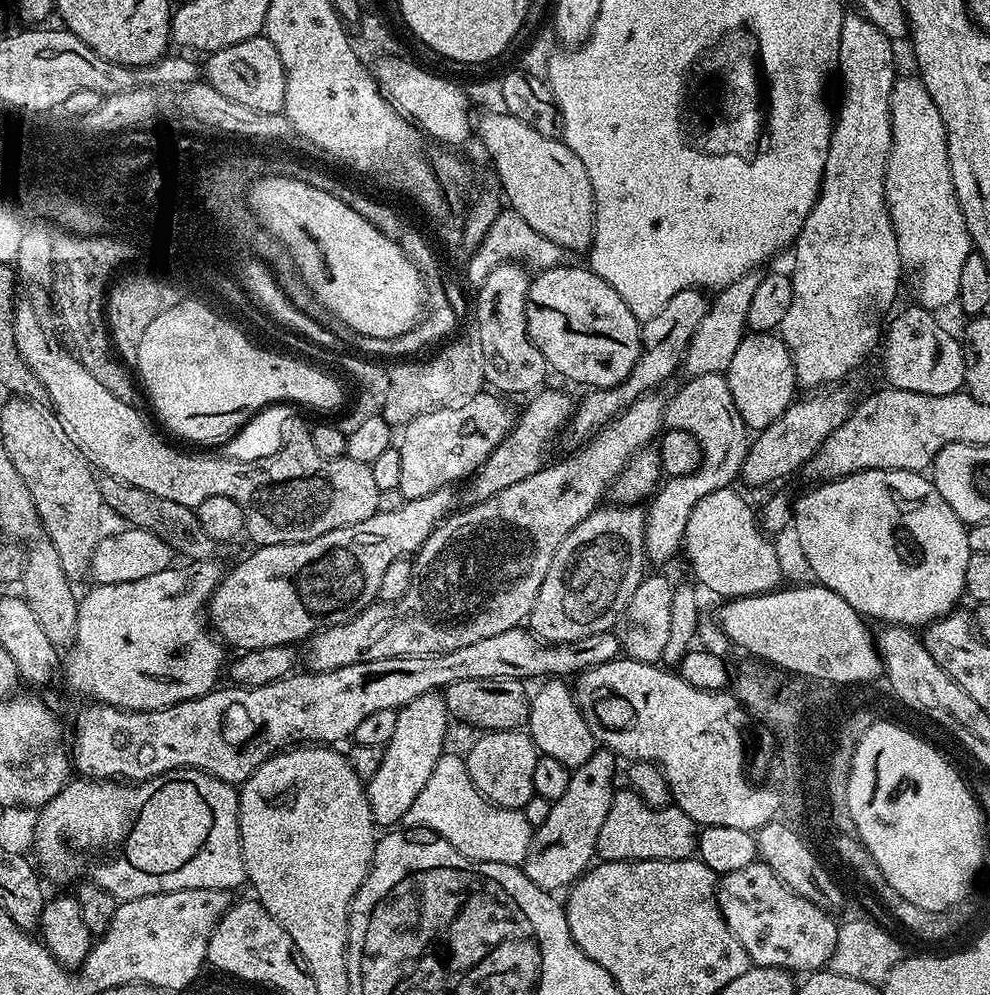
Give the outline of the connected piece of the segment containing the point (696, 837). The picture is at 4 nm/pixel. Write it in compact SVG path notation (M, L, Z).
M631 788L613 791L610 810L606 810L606 819L602 821L602 830L598 830L596 856L601 861L609 860L690 860L697 855L696 847L700 841L700 828L686 814L675 806L651 808L647 802Z

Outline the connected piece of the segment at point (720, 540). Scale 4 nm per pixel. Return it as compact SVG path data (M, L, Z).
M732 486L715 490L694 506L694 510L690 511L682 545L683 555L688 555L688 564L692 567L697 582L705 584L714 595L724 596L723 598L756 596L779 589L782 584L780 556L776 553L775 546L768 541L771 539L766 535L757 513L756 516L752 513L751 506L735 492L736 490Z

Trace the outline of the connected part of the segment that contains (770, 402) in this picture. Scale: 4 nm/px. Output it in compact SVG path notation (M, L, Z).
M749 331L738 346L726 375L730 394L734 394L734 406L738 406L738 414L750 430L770 426L798 396L794 358L786 342L770 332Z

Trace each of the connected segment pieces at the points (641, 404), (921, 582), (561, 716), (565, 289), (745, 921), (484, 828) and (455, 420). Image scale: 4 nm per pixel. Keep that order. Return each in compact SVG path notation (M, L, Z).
M654 391L638 398L638 402L630 405L625 412L618 413L593 440L577 447L573 451L576 452L573 456L568 456L565 460L558 461L557 464L545 463L544 467L539 468L534 474L530 474L530 478L522 478L522 482L514 482L514 486L506 486L506 490L498 490L498 494L486 498L482 503L465 507L463 509L465 512L456 510L447 518L441 520L438 527L430 534L430 538L426 538L426 542L420 547L419 552L415 553L410 590L406 590L406 594L400 601L394 607L383 602L373 602L369 608L362 609L354 618L329 628L323 628L322 631L308 637L306 640L306 646L308 646L307 667L313 672L329 672L330 670L338 670L342 666L354 666L358 662L374 662L382 658L446 654L450 650L458 650L462 646L471 646L473 642L479 642L481 638L491 638L494 634L502 634L502 630L521 627L532 612L534 598L538 598L538 590L542 586L542 578L546 578L546 570L550 570L550 562L554 562L554 554L558 550L558 546L562 546L566 534L570 534L570 530L574 526L578 526L578 522L582 522L590 513L601 507L603 500L600 499L609 495L612 483L620 477L622 469L630 463L637 452L645 446L651 445L648 443L652 439L652 443L657 439L658 433L664 424L664 405L666 403L665 397L662 398L660 395L659 391Z
M866 470L858 474L845 476L843 480L825 480L812 486L809 492L801 494L794 500L794 529L796 528L796 540L800 543L800 552L808 559L815 578L821 585L828 587L836 594L840 594L864 618L873 616L876 620L884 620L885 625L903 624L905 626L927 626L933 620L947 616L957 607L960 596L965 595L964 579L966 578L966 562L969 558L968 551L968 528L950 510L946 498L938 494L938 490L932 485L927 475L906 470Z
M552 678L537 693L534 692L529 703L527 731L541 755L556 758L570 770L584 765L597 751L598 741L593 738L584 715L578 707L573 689L563 679Z
M563 266L554 269L546 269L544 272L537 272L531 277L528 285L528 301L524 307L526 314L526 326L528 327L528 336L534 342L534 346L542 354L542 358L548 363L549 369L553 373L557 372L560 376L565 376L568 380L573 380L576 384L588 384L589 389L613 388L621 384L630 374L630 370L634 370L634 366L640 357L640 329L641 321L634 318L634 314L626 306L626 302L622 302L622 298L618 294L618 290L614 290L614 286L610 286L602 278L598 278L598 274L593 272L591 267L570 268L571 266Z
M762 862L742 866L742 870L723 873L716 886L716 901L726 926L730 926L730 934L742 942L742 950L746 950L749 961L755 967L785 968L793 974L811 974L823 969L834 954L838 924L832 921L833 913L824 911L814 902L790 890L782 878L778 878L778 874L774 874L774 870Z
M452 750L445 751L443 756L438 758L438 766L434 766L434 774L430 774L422 794L414 798L414 806L406 810L403 823L421 824L424 828L429 828L429 833L435 834L439 839L445 840L450 846L454 846L468 860L482 862L498 862L499 864L523 865L528 856L528 851L532 845L532 833L534 827L526 819L523 811L514 808L500 808L496 804L489 802L472 785L472 779L468 773L468 765L463 755L455 756Z
M485 390L470 398L470 402L466 402L464 406L427 412L403 425L401 432L404 433L401 436L399 433L398 436L398 447L404 456L404 469L399 489L405 500L426 498L426 494L434 494L434 490L455 485L455 480L467 481L484 465L486 458L490 458L492 451L504 441L514 423L514 412L512 416L511 410L499 399L503 400L499 395Z

